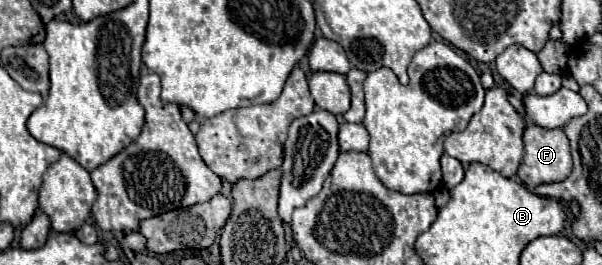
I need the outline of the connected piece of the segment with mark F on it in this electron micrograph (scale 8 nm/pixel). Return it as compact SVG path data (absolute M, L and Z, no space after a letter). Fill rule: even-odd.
M531 122L525 128L523 144L525 144L525 154L523 154L517 178L529 190L533 190L537 184L543 184L543 182L559 182L571 172L573 160L571 160L571 150L569 150L569 138L565 136L563 128L549 130L549 128L543 128L543 126L537 126Z

